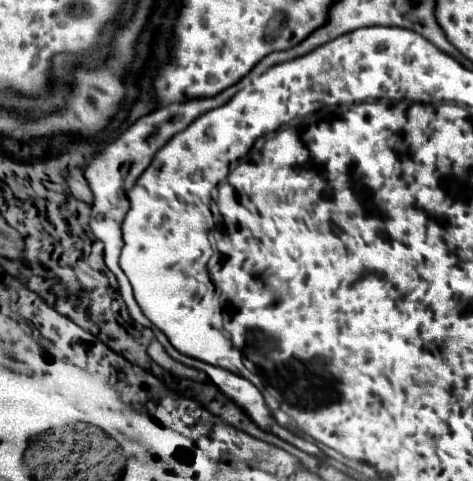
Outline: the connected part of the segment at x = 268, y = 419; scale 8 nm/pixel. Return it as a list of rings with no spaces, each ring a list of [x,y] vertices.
[[[166,339],[166,353],[170,355],[170,357],[174,357],[176,361],[180,361],[180,363],[184,363],[184,365],[188,365],[188,367],[194,367],[194,369],[200,369],[200,371],[204,371],[210,379],[212,379],[212,383],[226,395],[226,397],[230,397],[240,409],[244,409],[244,413],[260,427],[260,429],[264,429],[264,431],[268,431],[268,433],[274,433],[274,435],[278,435],[280,439],[284,439],[284,441],[288,441],[288,443],[292,443],[294,447],[298,447],[298,449],[302,449],[302,451],[306,451],[306,453],[310,453],[310,455],[320,455],[320,449],[314,445],[314,443],[310,443],[310,441],[306,441],[306,439],[302,439],[302,437],[296,437],[292,431],[288,431],[288,429],[284,429],[284,427],[280,427],[276,421],[274,421],[274,417],[270,415],[270,411],[268,411],[268,407],[266,407],[266,403],[264,403],[264,397],[262,397],[262,393],[252,385],[252,383],[248,383],[244,377],[240,377],[240,375],[234,375],[234,373],[230,373],[230,371],[226,371],[226,369],[220,369],[220,367],[214,367],[214,365],[208,365],[208,363],[202,363],[202,361],[198,361],[198,359],[190,359],[190,357],[186,357],[186,355],[182,355],[182,353],[178,353],[172,345],[170,345],[170,341]]]

